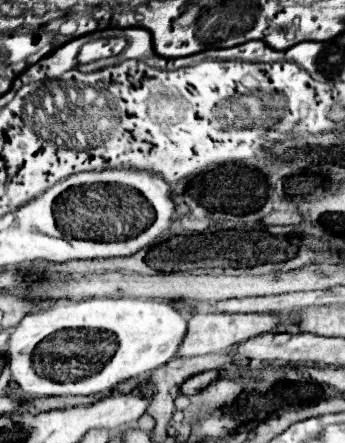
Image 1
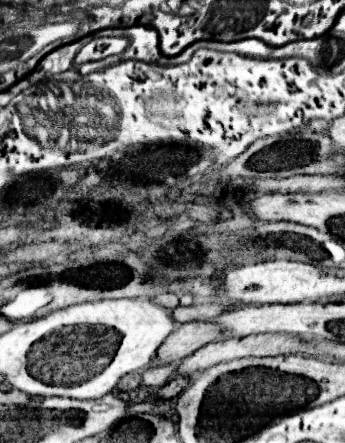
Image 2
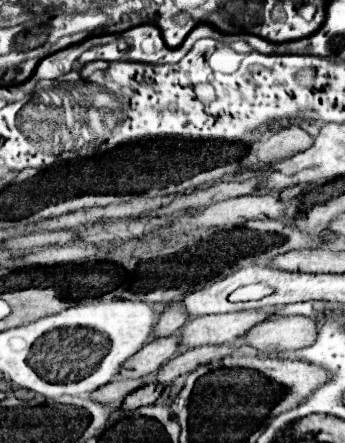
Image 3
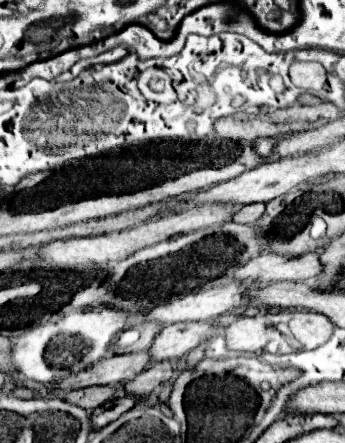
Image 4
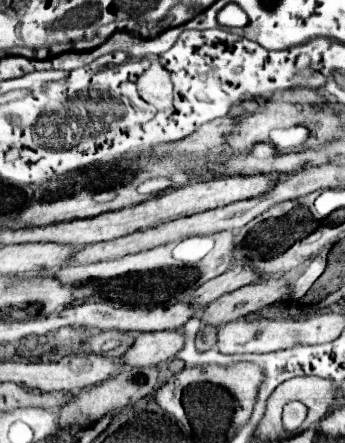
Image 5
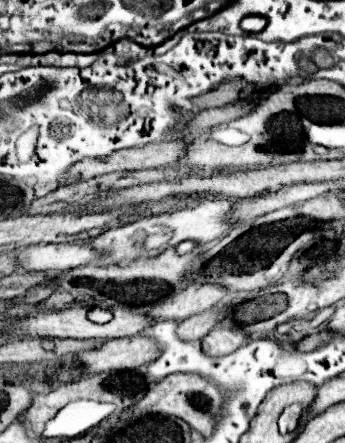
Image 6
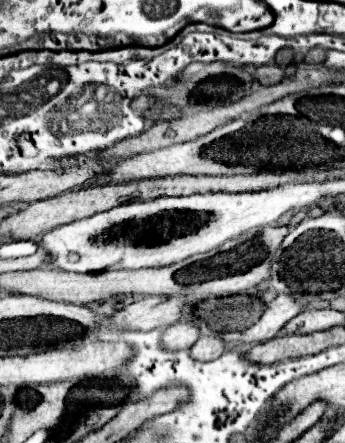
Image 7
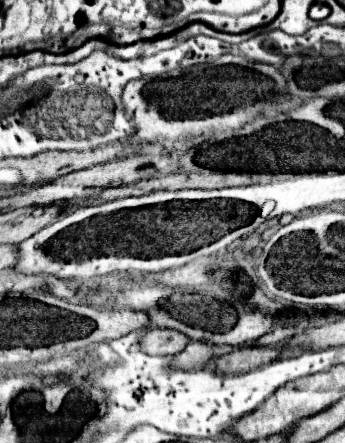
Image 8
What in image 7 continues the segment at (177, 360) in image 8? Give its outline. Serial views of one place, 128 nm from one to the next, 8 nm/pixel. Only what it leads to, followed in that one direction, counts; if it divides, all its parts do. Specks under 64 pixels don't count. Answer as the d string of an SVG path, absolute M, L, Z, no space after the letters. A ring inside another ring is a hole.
M200 336L200 340L190 348L194 360L216 360L226 352L226 342L214 336Z

